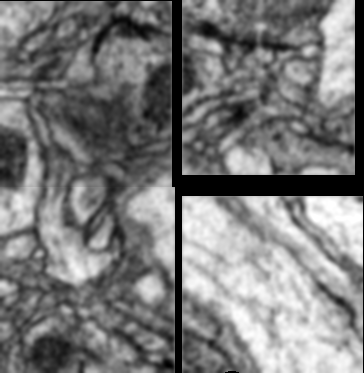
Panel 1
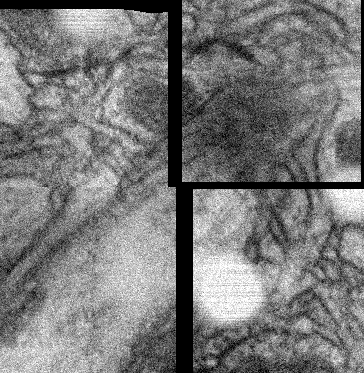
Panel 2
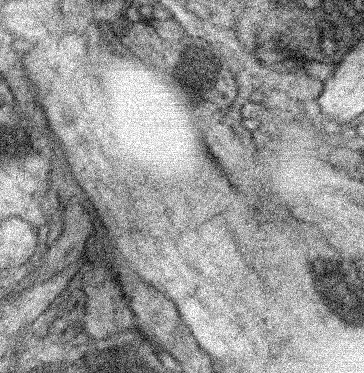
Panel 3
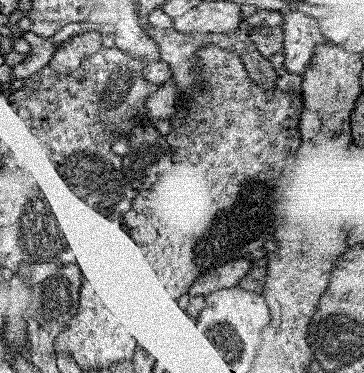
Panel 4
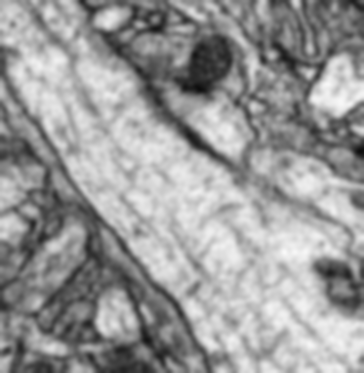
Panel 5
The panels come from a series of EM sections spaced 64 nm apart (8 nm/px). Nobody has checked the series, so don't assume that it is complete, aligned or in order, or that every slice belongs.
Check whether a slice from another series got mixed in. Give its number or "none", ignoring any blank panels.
4

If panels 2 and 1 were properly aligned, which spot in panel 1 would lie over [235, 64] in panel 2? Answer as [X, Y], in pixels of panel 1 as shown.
[106, 52]

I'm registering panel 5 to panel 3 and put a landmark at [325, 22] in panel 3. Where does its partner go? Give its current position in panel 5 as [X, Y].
[305, 24]

